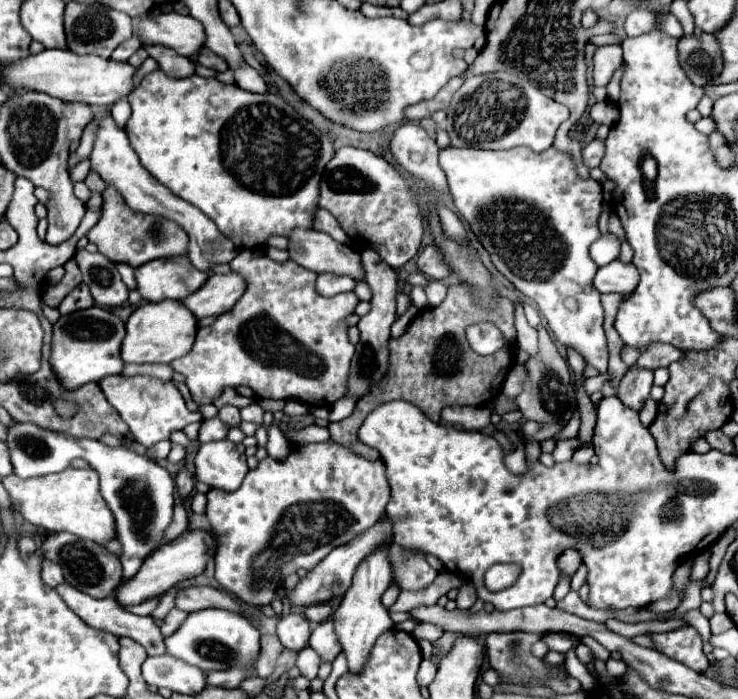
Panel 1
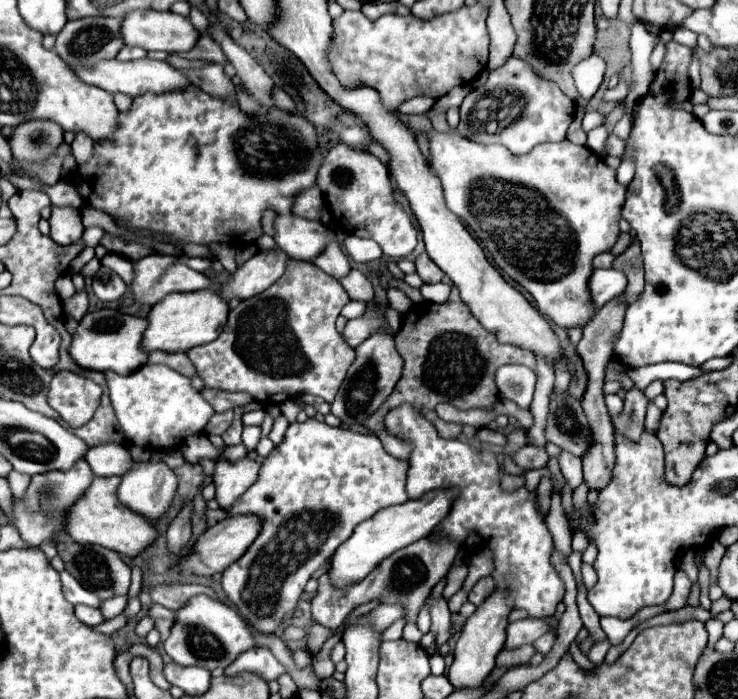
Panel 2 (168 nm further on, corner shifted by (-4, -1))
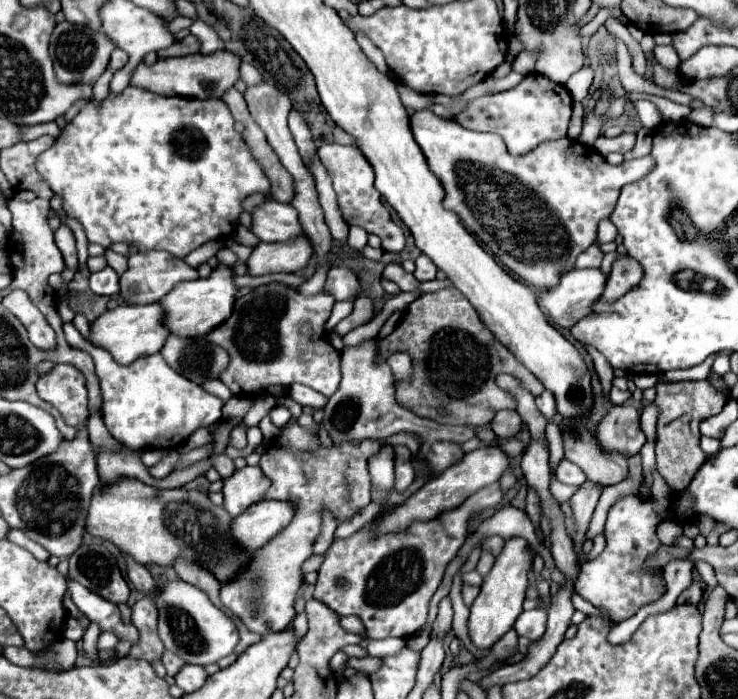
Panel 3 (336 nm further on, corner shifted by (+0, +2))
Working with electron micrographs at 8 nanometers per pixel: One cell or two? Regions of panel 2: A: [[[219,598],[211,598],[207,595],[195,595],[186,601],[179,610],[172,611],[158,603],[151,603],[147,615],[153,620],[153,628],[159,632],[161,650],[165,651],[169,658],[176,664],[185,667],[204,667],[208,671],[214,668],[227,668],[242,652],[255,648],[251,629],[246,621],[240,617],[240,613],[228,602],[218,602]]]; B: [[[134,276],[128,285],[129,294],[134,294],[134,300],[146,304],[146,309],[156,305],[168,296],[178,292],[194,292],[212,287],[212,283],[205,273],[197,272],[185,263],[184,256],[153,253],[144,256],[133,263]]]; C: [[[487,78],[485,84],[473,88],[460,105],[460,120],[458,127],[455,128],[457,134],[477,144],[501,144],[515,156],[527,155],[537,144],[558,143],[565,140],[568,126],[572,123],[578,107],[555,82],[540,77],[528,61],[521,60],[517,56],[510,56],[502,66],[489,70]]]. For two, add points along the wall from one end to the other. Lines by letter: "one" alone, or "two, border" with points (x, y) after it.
A: two, border (175, 611), (167, 638), (162, 644)
B: one
C: one

